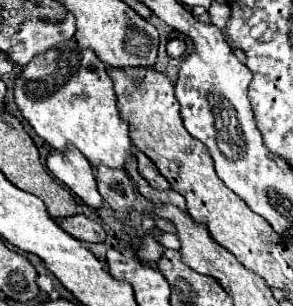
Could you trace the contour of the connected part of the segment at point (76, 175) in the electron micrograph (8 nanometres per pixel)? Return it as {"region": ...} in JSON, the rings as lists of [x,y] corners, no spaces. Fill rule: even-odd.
{"region":[[[69,145],[65,151],[51,149],[47,155],[47,169],[53,173],[55,179],[59,179],[65,187],[79,195],[91,209],[101,207],[103,199],[97,191],[93,167],[73,145]]]}

